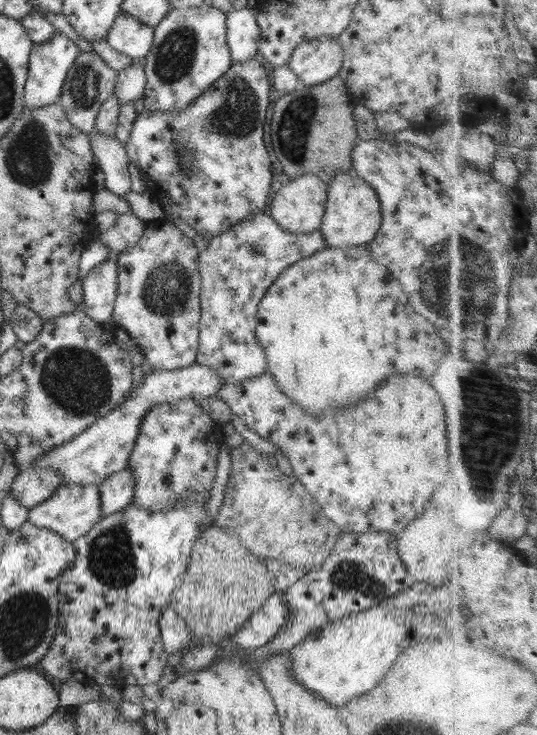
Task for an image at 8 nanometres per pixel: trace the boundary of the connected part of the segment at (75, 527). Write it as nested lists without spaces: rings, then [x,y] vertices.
[[[64,484],[58,487],[50,498],[33,505],[29,509],[27,521],[34,526],[39,526],[59,534],[62,538],[68,539],[68,542],[74,542],[77,538],[85,536],[100,518],[101,502],[98,486]]]

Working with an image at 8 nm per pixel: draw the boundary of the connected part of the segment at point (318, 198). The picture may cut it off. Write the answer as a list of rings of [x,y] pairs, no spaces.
[[[302,174],[290,178],[288,184],[284,184],[272,200],[270,216],[288,233],[310,233],[322,226],[324,214],[326,214],[328,182],[318,175]]]

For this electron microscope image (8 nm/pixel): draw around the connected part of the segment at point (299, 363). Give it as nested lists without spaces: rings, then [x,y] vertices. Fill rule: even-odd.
[[[365,246],[342,248],[326,248],[317,251],[306,258],[301,258],[280,274],[280,277],[268,288],[266,294],[260,299],[257,308],[257,325],[255,328],[259,344],[266,353],[267,372],[272,374],[283,394],[293,403],[313,414],[322,414],[325,410],[350,406],[354,402],[364,400],[370,392],[374,392],[393,374],[413,374],[431,378],[439,365],[439,361],[450,353],[455,341],[438,330],[431,322],[428,322],[421,314],[418,314],[409,303],[408,295],[402,286],[388,271],[386,266],[378,264],[366,250]]]

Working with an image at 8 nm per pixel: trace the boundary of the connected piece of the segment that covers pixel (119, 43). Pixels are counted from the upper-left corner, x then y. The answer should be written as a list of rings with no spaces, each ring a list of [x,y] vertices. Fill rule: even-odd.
[[[120,10],[105,39],[118,52],[142,60],[151,49],[154,29]]]

